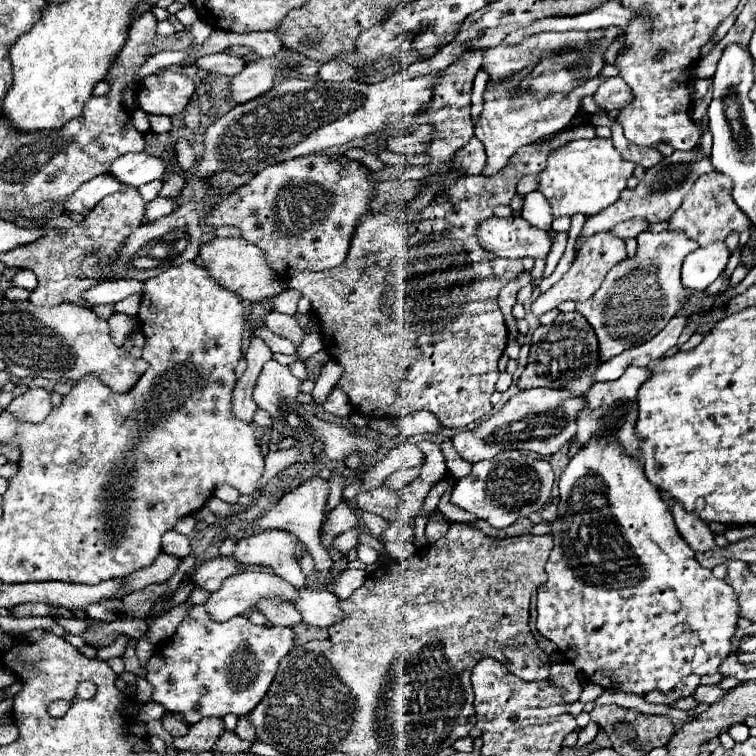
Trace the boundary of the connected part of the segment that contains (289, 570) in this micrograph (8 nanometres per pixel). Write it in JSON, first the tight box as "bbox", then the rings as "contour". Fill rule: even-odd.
{"bbox":[233,530,307,588],"contour":[[[267,530],[245,536],[237,542],[233,558],[241,564],[267,564],[277,576],[289,580],[295,588],[305,588],[307,580],[295,558],[297,540],[285,530]]]}

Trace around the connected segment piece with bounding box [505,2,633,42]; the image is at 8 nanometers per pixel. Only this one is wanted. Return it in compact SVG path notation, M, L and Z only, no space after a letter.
M607 2L605 6L601 6L601 8L593 10L593 12L587 12L587 14L579 14L579 16L571 16L571 18L537 20L529 28L511 32L505 38L505 42L523 40L521 36L529 36L529 34L543 32L543 30L591 30L591 28L607 28L607 26L625 28L631 20L633 20L633 10L625 8L619 2Z

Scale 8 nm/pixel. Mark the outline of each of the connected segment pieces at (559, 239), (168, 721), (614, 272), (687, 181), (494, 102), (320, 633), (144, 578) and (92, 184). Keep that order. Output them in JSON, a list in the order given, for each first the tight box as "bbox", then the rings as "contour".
[{"bbox":[543,232,567,276],"contour":[[[555,232],[555,244],[553,244],[553,248],[551,248],[549,256],[547,256],[547,266],[545,266],[543,276],[551,276],[553,274],[555,266],[559,264],[561,256],[565,252],[565,246],[567,246],[567,232],[563,232],[563,234],[561,232]]]},{"bbox":[163,714,189,736],"contour":[[[165,714],[165,716],[163,716],[163,728],[165,728],[171,736],[185,736],[187,730],[189,730],[187,724],[175,720],[171,714]]]},{"bbox":[577,232,699,362],"contour":[[[643,232],[637,236],[635,256],[613,266],[601,288],[589,300],[577,302],[577,312],[587,318],[597,334],[601,362],[627,348],[645,344],[679,312],[679,306],[693,294],[693,290],[681,284],[681,262],[695,248],[699,244],[689,240],[685,232]]]},{"bbox":[581,148,713,242],"contour":[[[699,148],[683,152],[683,162],[667,164],[667,168],[665,168],[665,164],[659,164],[657,168],[649,168],[647,174],[645,174],[645,178],[639,182],[639,186],[635,190],[629,190],[629,188],[623,190],[621,198],[613,206],[609,206],[607,210],[603,210],[603,212],[587,218],[587,222],[583,226],[583,238],[581,238],[581,242],[585,242],[587,238],[591,238],[595,232],[611,230],[617,222],[629,220],[633,216],[647,218],[649,222],[669,220],[673,216],[673,212],[681,206],[681,200],[685,198],[685,194],[693,188],[693,184],[699,178],[699,174],[707,174],[707,172],[713,172],[711,160],[705,158],[699,152]]]},{"bbox":[475,76,605,176],"contour":[[[595,76],[587,80],[585,84],[577,86],[571,94],[553,94],[545,100],[539,100],[531,94],[519,94],[515,92],[515,82],[499,82],[499,84],[487,84],[485,90],[485,104],[483,112],[479,116],[479,122],[475,124],[475,136],[483,142],[487,152],[487,166],[483,170],[485,176],[495,176],[501,168],[505,168],[511,160],[511,156],[525,144],[533,144],[545,136],[557,134],[567,128],[567,124],[573,120],[573,116],[579,110],[579,102],[583,96],[595,94],[597,88],[605,82],[605,76]]]},{"bbox":[293,624,329,646],"contour":[[[299,624],[293,628],[297,638],[295,638],[295,646],[303,646],[311,640],[325,640],[329,638],[329,632],[327,628],[313,628],[313,626],[307,626],[307,624]]]},{"bbox":[121,552,179,596],"contour":[[[161,552],[151,566],[141,568],[141,570],[129,574],[127,578],[123,578],[125,592],[121,592],[121,594],[127,596],[127,594],[131,594],[135,590],[141,590],[141,588],[145,588],[149,584],[167,582],[171,578],[171,574],[177,570],[177,566],[179,566],[179,560],[175,556],[169,556],[169,554]]]},{"bbox":[61,174,121,216],"contour":[[[101,174],[101,176],[97,176],[97,178],[89,180],[89,182],[85,182],[81,188],[77,188],[77,192],[73,192],[73,196],[69,196],[67,200],[61,200],[61,204],[65,208],[65,214],[75,212],[75,214],[85,216],[87,212],[93,210],[93,206],[101,198],[117,192],[119,188],[121,188],[121,184],[113,176]]]}]

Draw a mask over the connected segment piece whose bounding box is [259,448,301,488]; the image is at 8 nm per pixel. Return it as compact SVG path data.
M287 448L287 450L269 452L267 458L265 458L265 472L263 472L263 476L261 476L259 488L265 488L271 478L275 478L281 470L285 470L287 466L291 466L293 462L297 462L299 452L301 452L299 448Z

